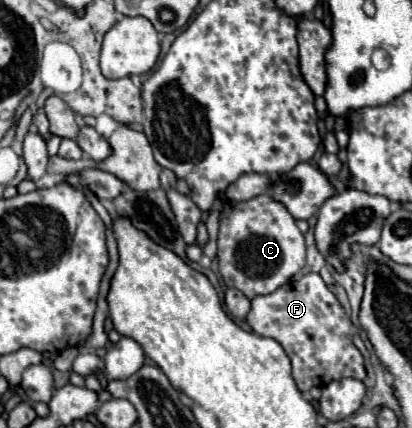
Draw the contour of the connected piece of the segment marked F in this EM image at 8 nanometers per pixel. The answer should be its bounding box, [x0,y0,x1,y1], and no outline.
[246,274,366,394]

